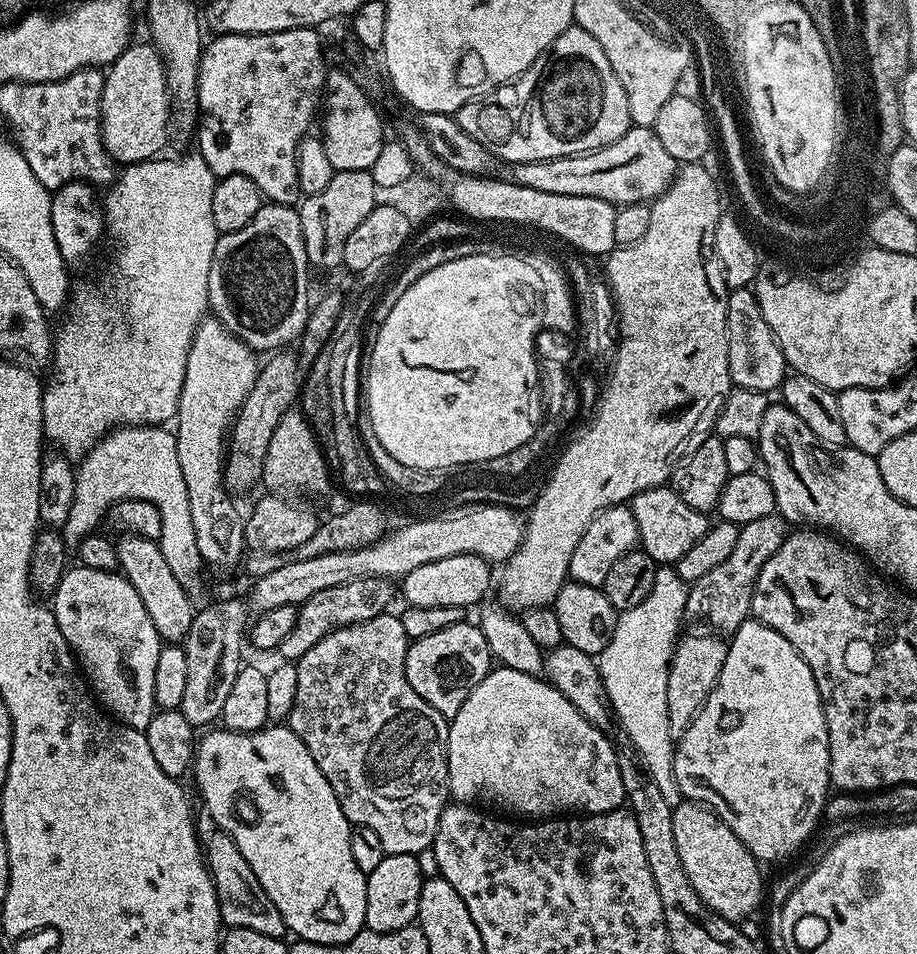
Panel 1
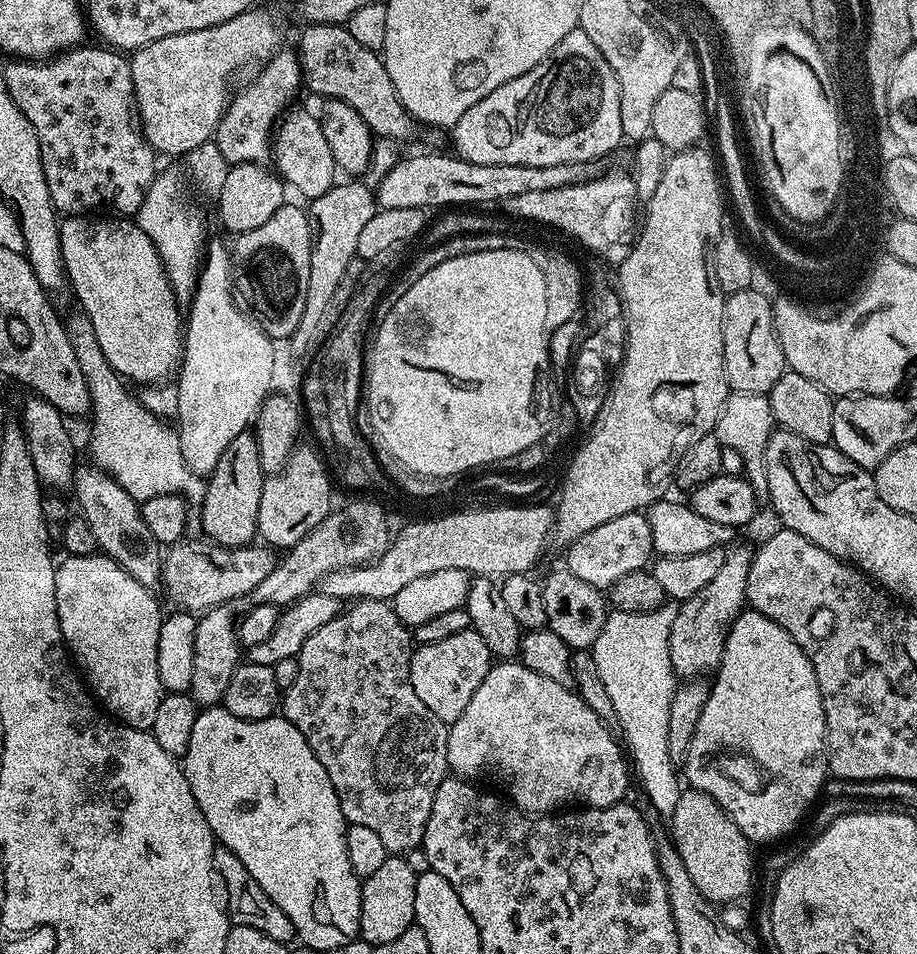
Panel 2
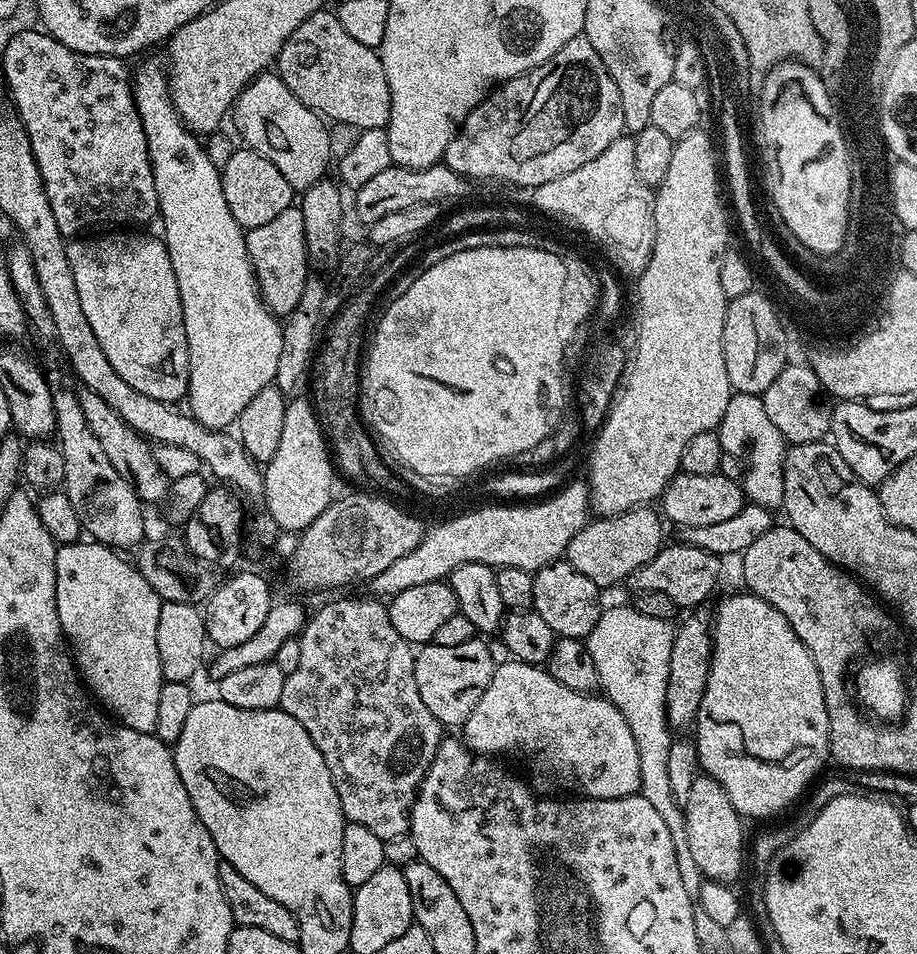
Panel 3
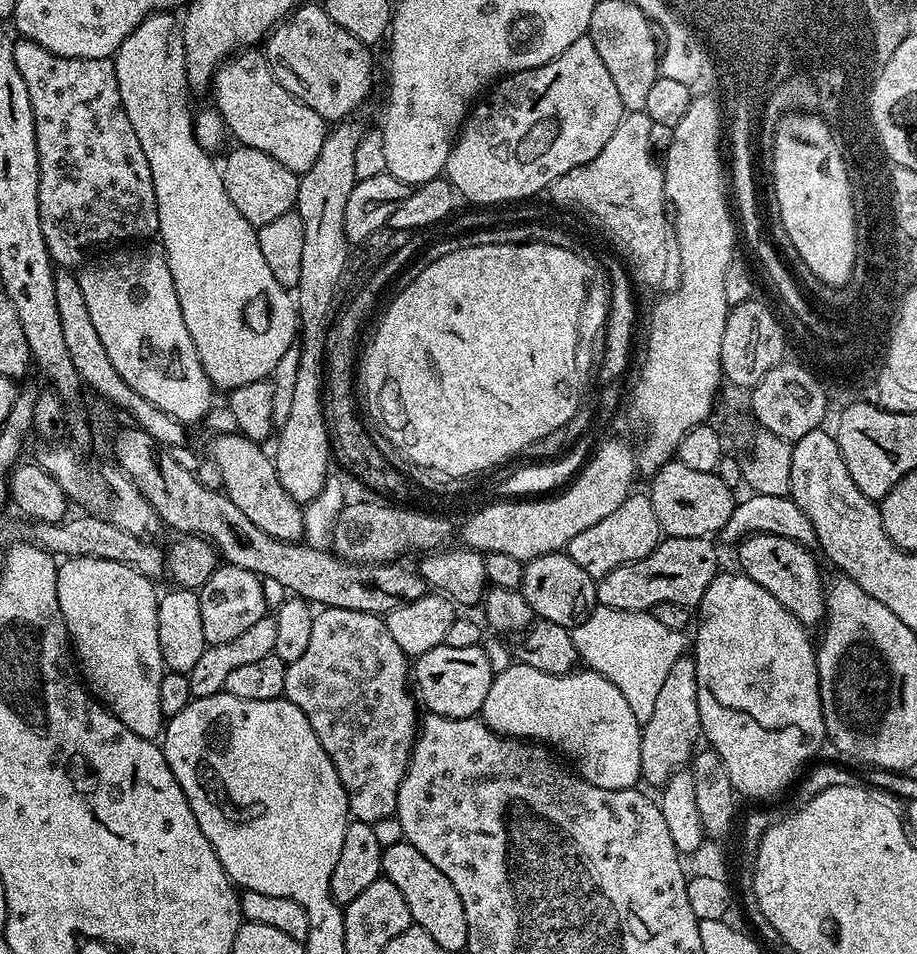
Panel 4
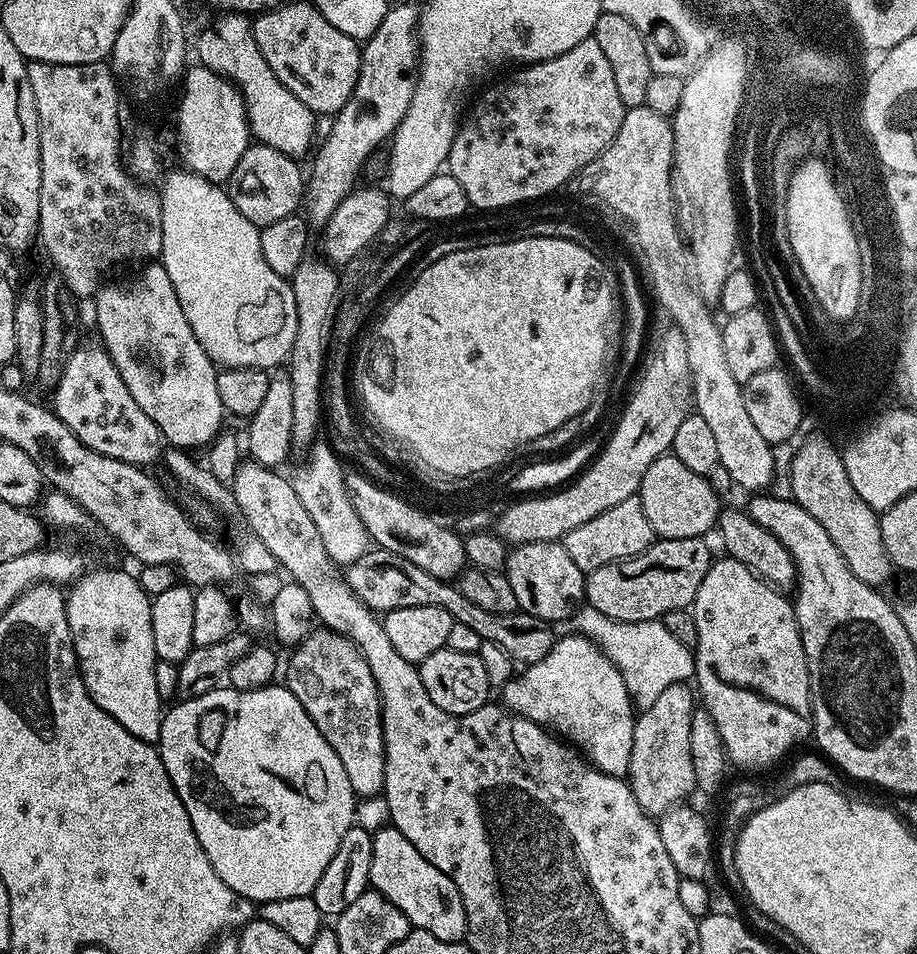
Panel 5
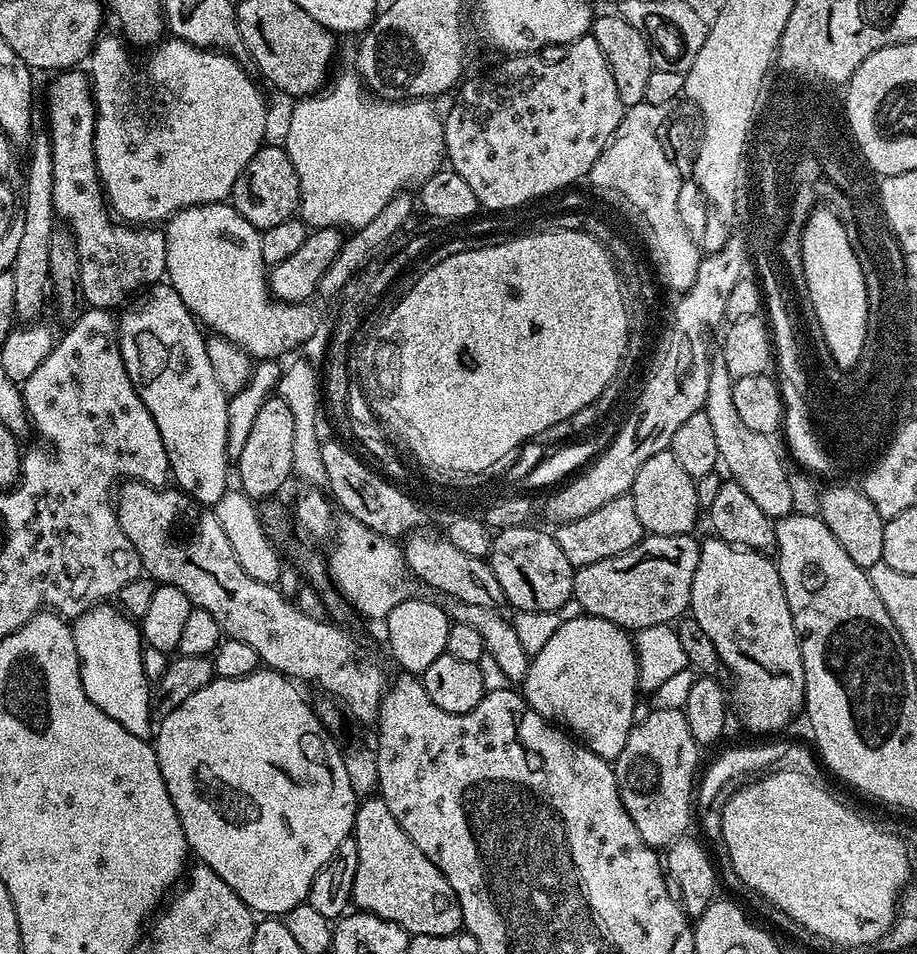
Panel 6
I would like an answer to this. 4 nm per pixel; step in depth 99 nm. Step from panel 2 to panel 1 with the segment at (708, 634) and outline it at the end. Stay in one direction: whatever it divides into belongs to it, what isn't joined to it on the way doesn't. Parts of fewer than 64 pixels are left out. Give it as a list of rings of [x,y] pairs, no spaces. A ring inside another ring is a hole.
[[[774,514],[758,518],[758,522],[743,525],[738,534],[738,542],[734,542],[734,551],[719,566],[714,566],[714,570],[702,574],[702,578],[691,581],[686,602],[687,615],[691,619],[693,616],[694,619],[709,624],[712,627],[709,629],[717,633],[736,632],[742,621],[749,619],[754,586],[758,582],[762,566],[766,566],[766,562],[776,553],[778,546],[782,546],[786,535],[782,526],[784,527],[783,521]]]

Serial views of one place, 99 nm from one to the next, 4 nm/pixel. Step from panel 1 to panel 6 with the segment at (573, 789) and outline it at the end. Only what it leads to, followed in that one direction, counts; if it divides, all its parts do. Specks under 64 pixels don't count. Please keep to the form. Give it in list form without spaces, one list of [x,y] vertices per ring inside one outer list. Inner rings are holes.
[[[583,614],[558,626],[542,650],[529,659],[528,673],[522,681],[522,695],[527,704],[542,714],[544,720],[563,726],[585,748],[612,762],[618,754],[622,754],[622,746],[626,746],[626,738],[630,738],[630,730],[637,719],[639,683],[636,646],[629,629],[606,622],[606,618]]]

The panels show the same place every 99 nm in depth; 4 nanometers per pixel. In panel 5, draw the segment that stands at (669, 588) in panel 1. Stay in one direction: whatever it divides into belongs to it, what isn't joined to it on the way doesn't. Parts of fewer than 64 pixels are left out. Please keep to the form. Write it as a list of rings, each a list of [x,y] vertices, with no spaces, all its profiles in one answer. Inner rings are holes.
[[[596,610],[584,612],[584,616],[576,620],[576,634],[586,636],[593,642],[604,640],[602,651],[605,658],[622,674],[622,682],[626,682],[633,705],[640,710],[654,706],[666,686],[691,681],[696,671],[693,649],[678,642],[678,638],[674,638],[674,634],[670,634],[660,620],[624,622],[608,618]]]

